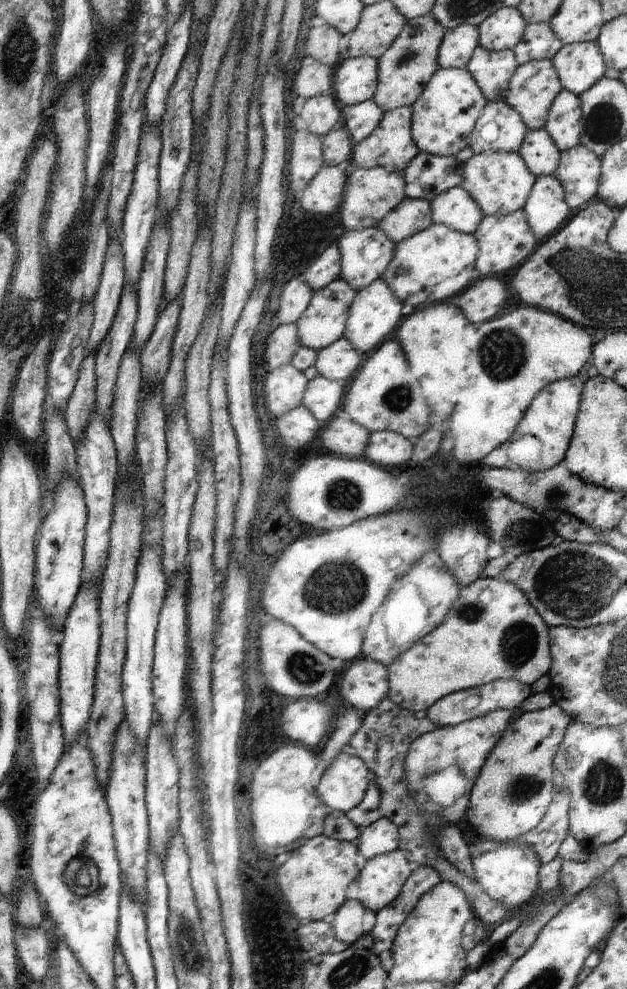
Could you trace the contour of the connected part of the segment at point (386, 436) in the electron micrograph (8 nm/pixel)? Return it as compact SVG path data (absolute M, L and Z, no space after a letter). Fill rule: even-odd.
M378 431L371 433L362 458L396 470L412 460L412 456L413 441L394 431Z

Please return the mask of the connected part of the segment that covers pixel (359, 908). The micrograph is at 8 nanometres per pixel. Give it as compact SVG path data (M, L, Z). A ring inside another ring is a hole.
M346 899L343 905L334 913L331 925L335 938L346 942L346 944L359 944L360 936L364 935L362 930L362 916L365 906L358 899Z

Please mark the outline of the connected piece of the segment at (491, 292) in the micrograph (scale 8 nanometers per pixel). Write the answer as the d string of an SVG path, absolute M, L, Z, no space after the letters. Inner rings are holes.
M480 277L450 300L475 325L491 321L506 302L506 284L498 278Z

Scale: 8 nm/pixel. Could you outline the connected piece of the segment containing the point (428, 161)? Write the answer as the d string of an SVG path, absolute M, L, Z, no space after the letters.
M420 151L402 171L406 197L430 202L441 192L460 187L463 166L456 156Z

